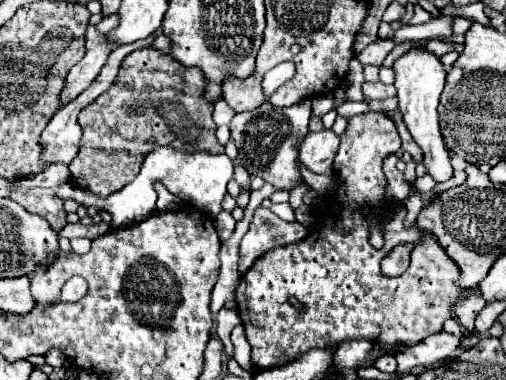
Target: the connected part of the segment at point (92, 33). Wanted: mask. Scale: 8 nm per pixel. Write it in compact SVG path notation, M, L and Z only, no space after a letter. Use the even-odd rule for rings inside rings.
M88 26L86 30L86 54L84 58L72 66L72 70L66 76L66 84L60 94L60 106L64 108L72 100L76 100L100 74L110 50L106 50L106 36L98 34L94 26Z

